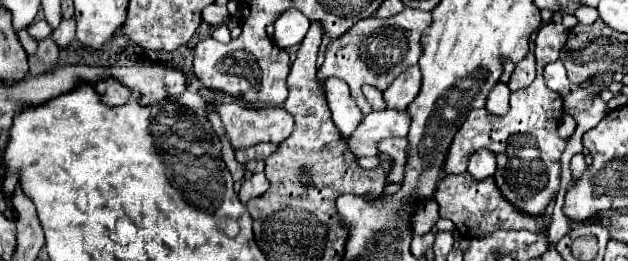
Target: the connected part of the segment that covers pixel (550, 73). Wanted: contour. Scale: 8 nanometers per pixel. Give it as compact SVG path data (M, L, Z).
M551 62L547 68L545 68L545 82L551 90L559 92L561 96L567 96L569 94L569 80L567 80L567 74L565 74L565 66L563 62Z

